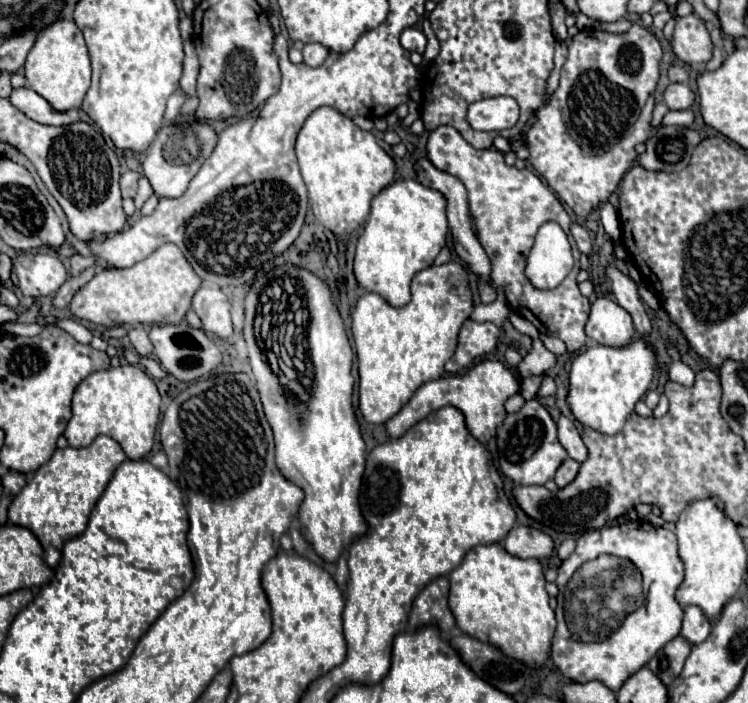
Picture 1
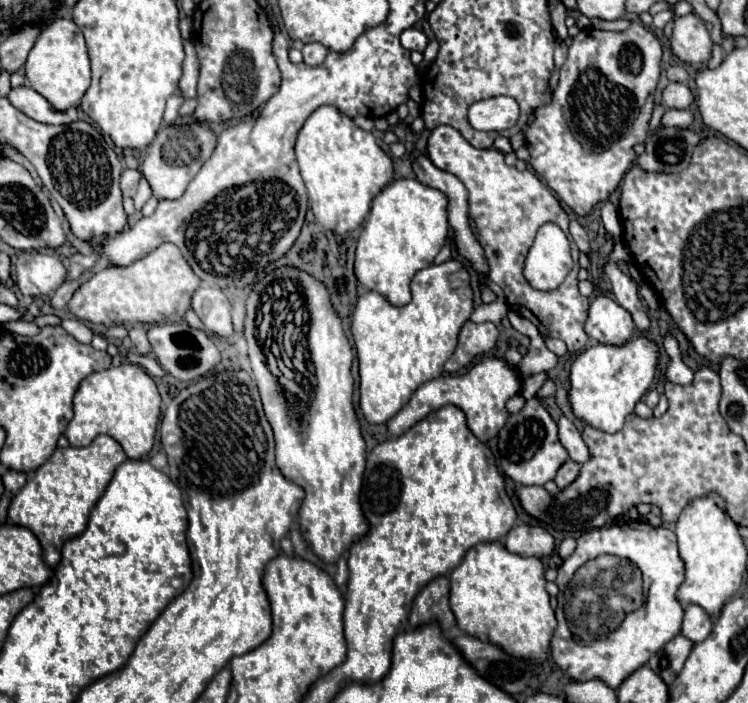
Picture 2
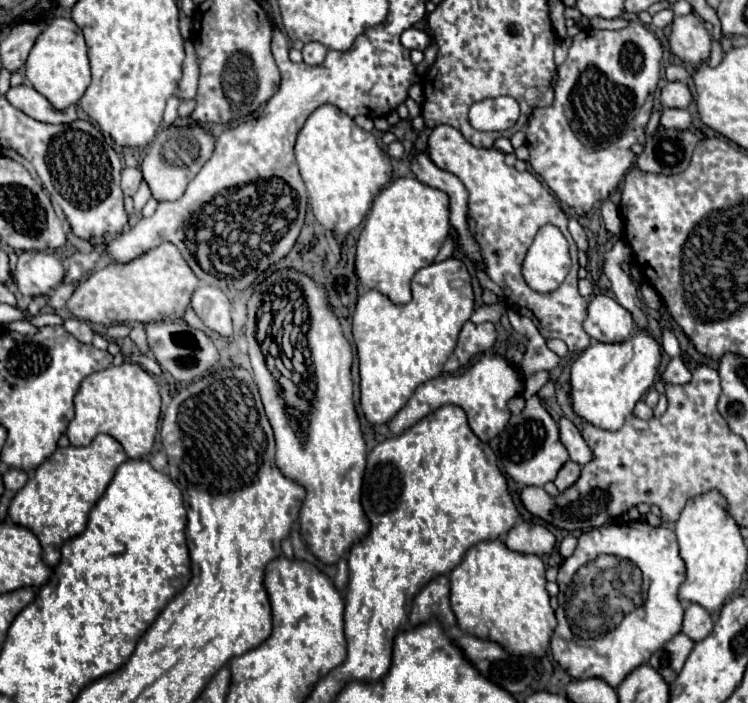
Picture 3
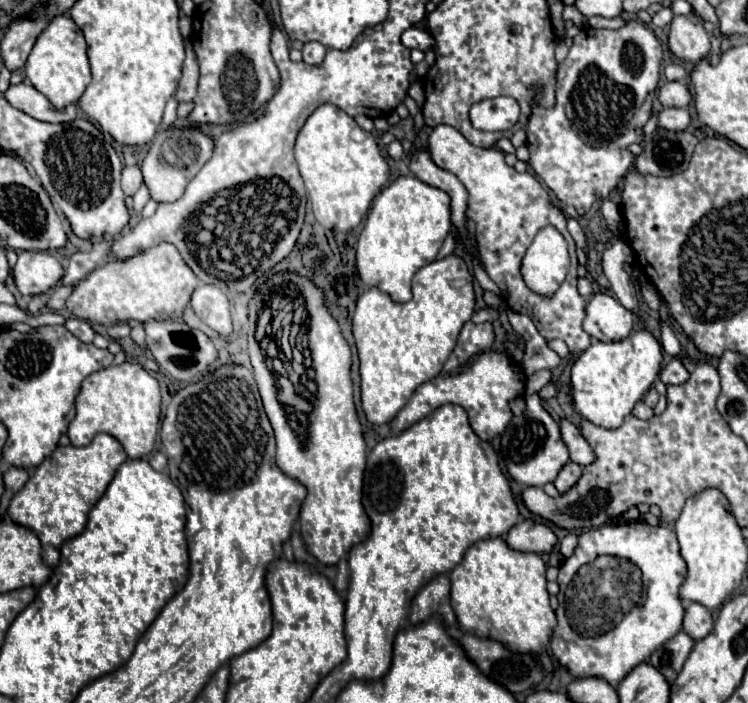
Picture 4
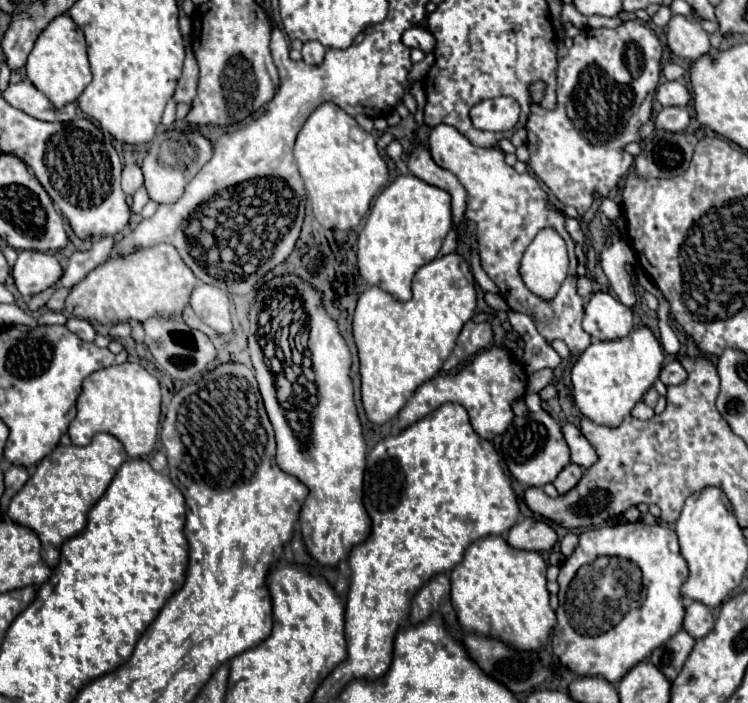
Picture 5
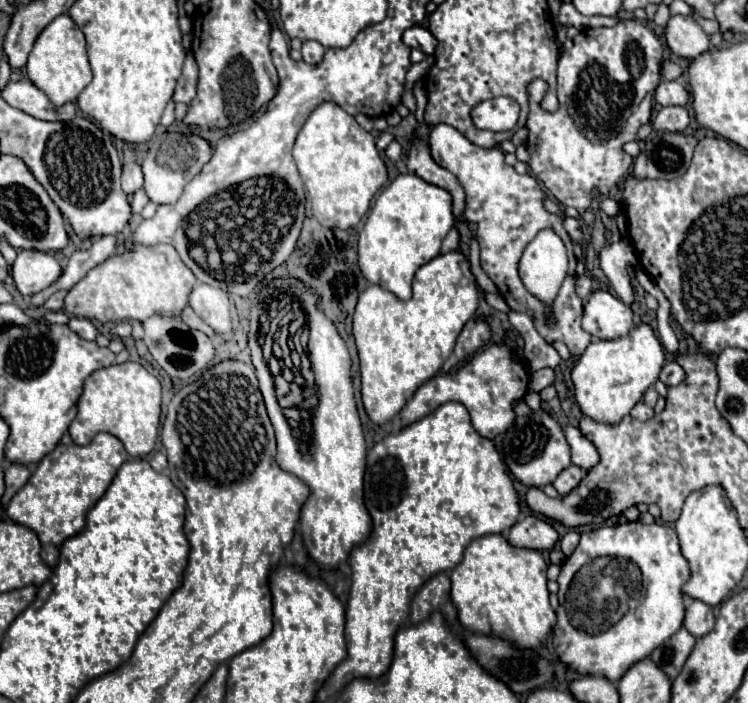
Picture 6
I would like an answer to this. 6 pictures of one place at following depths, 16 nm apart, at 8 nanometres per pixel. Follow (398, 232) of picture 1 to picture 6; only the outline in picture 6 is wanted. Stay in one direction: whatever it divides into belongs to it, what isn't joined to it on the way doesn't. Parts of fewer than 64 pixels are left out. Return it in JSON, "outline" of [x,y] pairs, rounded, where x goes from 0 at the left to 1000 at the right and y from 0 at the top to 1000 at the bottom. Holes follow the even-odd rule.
{"outline":[[[535,248],[508,273],[489,310],[479,339],[479,381],[492,404],[503,404],[535,427],[545,427],[556,384],[586,364],[591,341],[604,321],[604,279],[553,248]]]}

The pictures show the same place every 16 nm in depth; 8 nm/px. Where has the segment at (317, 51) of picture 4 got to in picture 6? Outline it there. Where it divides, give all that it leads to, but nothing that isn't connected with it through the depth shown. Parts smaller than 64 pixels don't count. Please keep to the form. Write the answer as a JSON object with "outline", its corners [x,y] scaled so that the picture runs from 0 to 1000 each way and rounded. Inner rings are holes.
{"outline":[[[406,60],[404,65],[404,83],[412,91],[428,91],[433,83],[433,74],[436,68],[428,60]]]}

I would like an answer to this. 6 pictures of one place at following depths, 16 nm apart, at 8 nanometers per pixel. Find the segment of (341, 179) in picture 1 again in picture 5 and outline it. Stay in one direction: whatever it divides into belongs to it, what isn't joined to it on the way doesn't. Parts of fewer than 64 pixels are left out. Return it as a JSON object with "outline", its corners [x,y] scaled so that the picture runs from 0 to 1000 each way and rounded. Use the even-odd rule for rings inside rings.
{"outline":[[[444,145],[425,151],[414,162],[396,196],[393,225],[409,262],[417,302],[433,324],[457,330],[476,324],[497,282],[519,259],[519,233],[503,208],[503,196]]]}

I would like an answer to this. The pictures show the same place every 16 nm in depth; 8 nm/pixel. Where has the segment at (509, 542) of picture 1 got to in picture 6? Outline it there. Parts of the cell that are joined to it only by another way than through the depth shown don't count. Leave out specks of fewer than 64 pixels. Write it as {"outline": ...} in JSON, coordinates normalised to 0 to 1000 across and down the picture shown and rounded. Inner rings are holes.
{"outline":[[[703,734],[693,745],[687,745],[676,762],[676,768],[690,780],[706,780],[706,782],[738,782],[746,771],[743,754],[714,734]]]}

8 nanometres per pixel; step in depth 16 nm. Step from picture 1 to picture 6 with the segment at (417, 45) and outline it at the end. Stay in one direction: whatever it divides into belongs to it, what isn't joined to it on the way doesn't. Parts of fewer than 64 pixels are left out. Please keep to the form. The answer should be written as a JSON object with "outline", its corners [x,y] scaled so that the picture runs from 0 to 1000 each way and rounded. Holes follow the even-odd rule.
{"outline":[[[551,37],[545,40],[540,48],[537,48],[537,60],[545,65],[545,68],[559,68],[564,71],[570,80],[572,77],[580,77],[580,68],[583,68],[583,54],[575,48],[572,40],[567,37]]]}

